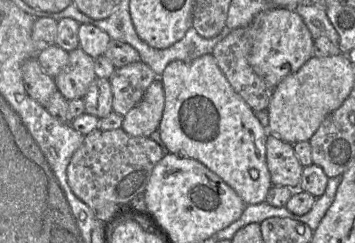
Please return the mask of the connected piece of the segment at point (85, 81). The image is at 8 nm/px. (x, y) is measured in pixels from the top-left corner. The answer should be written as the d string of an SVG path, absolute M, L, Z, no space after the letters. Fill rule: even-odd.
M80 47L68 52L68 61L61 72L54 77L57 90L67 101L83 99L96 78L94 59Z

